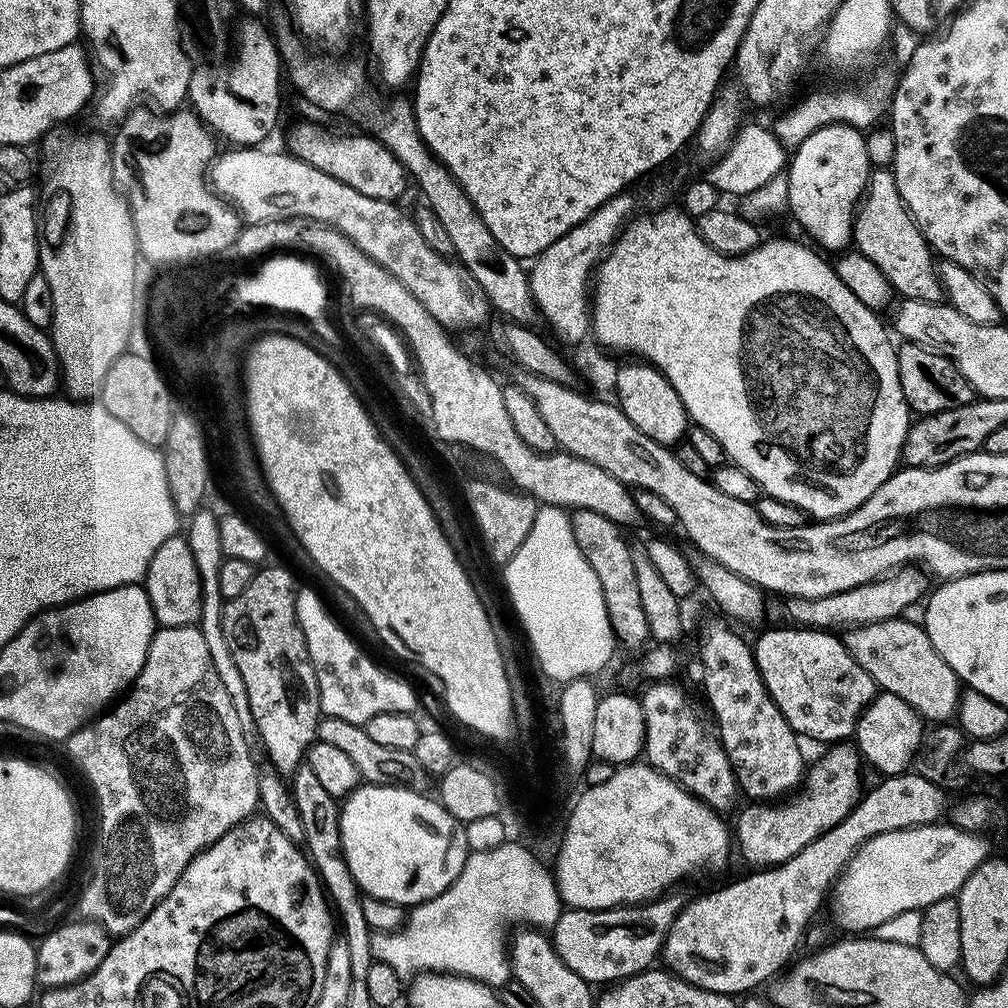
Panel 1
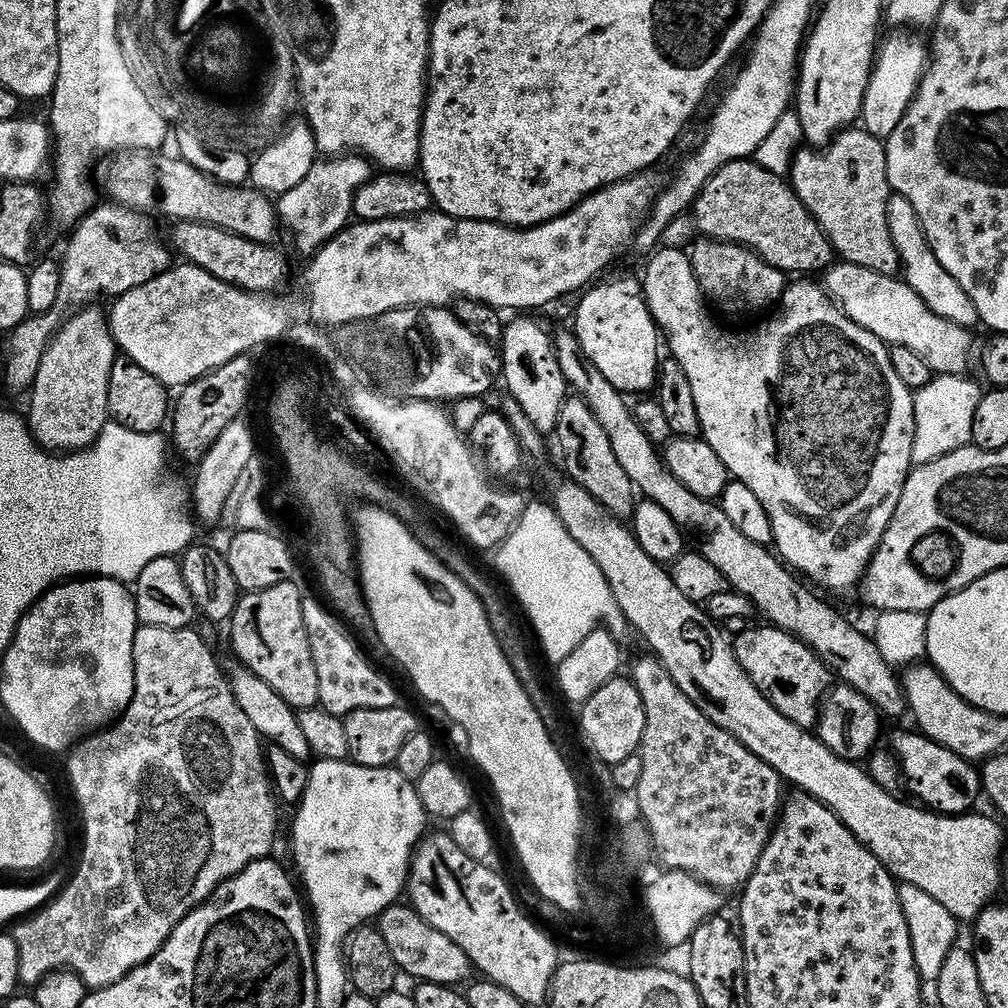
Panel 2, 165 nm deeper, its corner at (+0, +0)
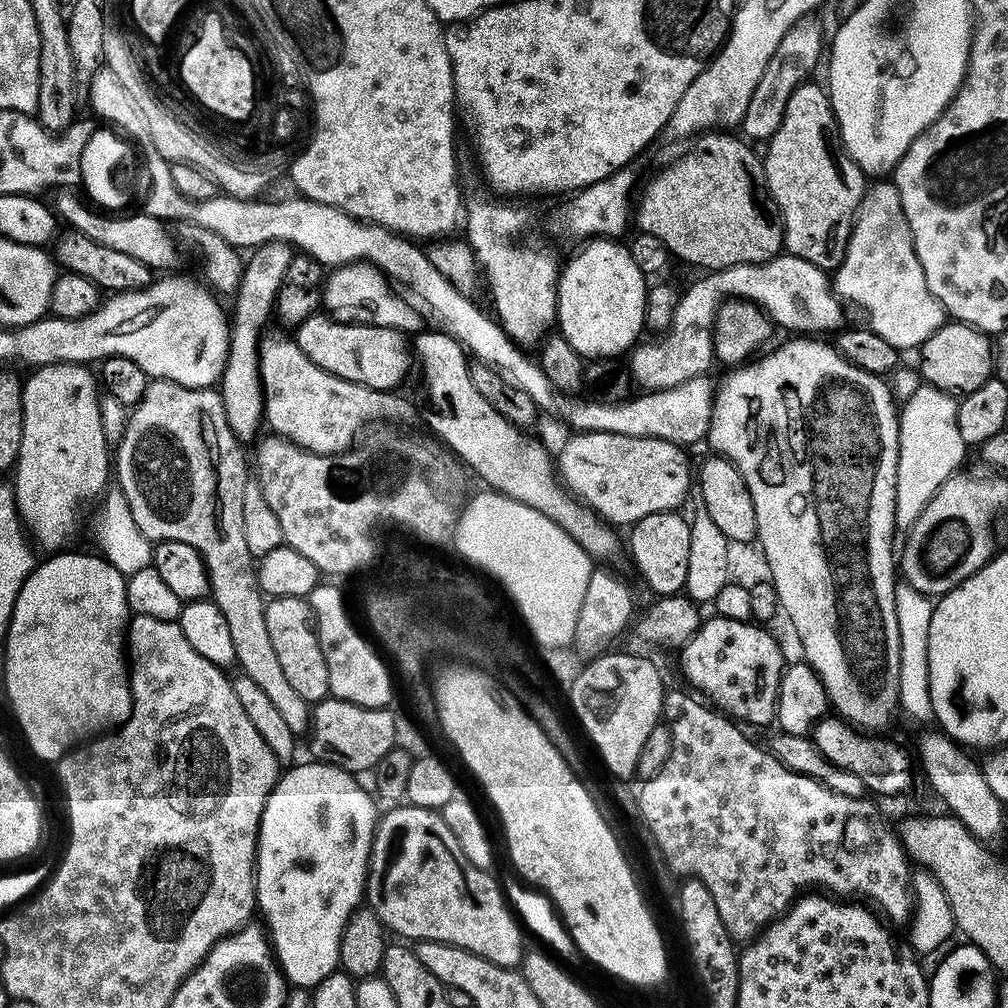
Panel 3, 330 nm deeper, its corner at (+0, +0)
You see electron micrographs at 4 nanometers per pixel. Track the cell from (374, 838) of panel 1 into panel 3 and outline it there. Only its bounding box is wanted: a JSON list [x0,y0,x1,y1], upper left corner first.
[256,762,378,990]

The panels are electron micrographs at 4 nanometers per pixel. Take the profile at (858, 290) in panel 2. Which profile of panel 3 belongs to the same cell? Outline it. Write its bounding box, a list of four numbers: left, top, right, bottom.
[630,254,845,393]

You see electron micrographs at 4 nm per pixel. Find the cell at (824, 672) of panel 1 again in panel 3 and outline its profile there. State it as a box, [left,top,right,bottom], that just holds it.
[679,614,786,725]

